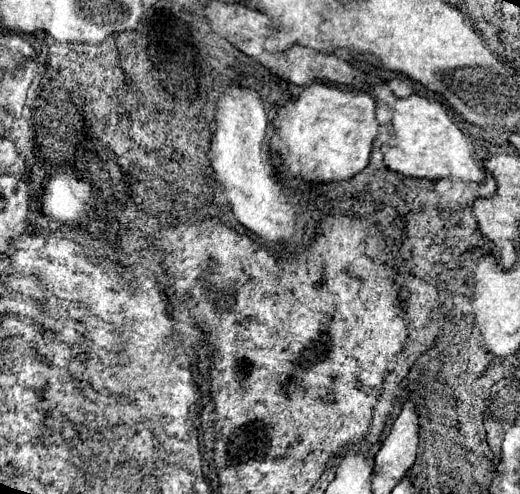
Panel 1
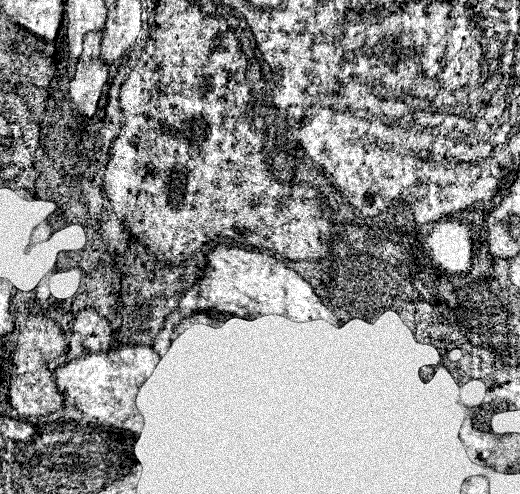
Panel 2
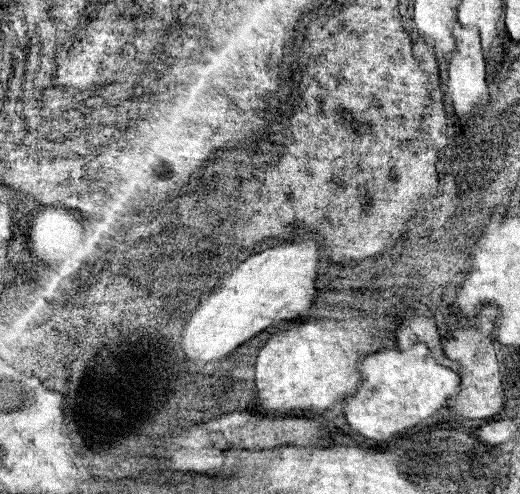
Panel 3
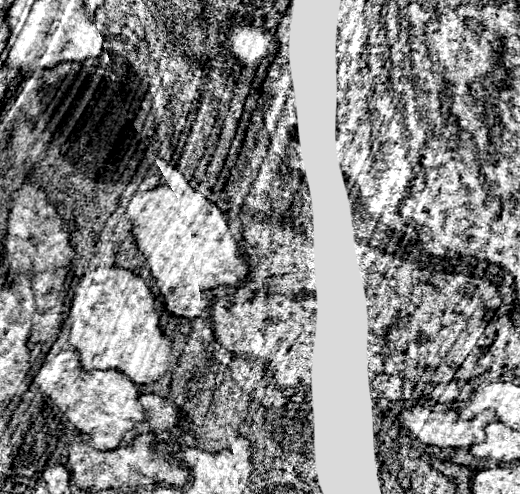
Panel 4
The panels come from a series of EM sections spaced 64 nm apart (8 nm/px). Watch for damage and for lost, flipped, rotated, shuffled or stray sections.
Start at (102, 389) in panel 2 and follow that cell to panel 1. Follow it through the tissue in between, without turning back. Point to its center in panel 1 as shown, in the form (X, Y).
(431, 145)

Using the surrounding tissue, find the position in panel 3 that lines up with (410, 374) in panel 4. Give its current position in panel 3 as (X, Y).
(415, 106)

